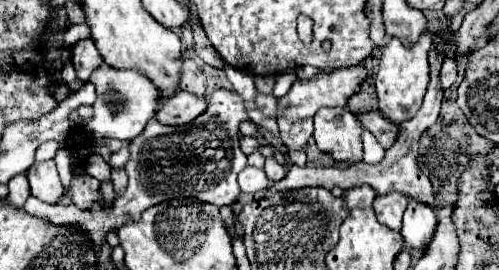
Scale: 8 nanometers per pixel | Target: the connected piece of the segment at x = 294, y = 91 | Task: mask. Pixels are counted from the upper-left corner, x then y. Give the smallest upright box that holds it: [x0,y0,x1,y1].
[276,60,366,148]

